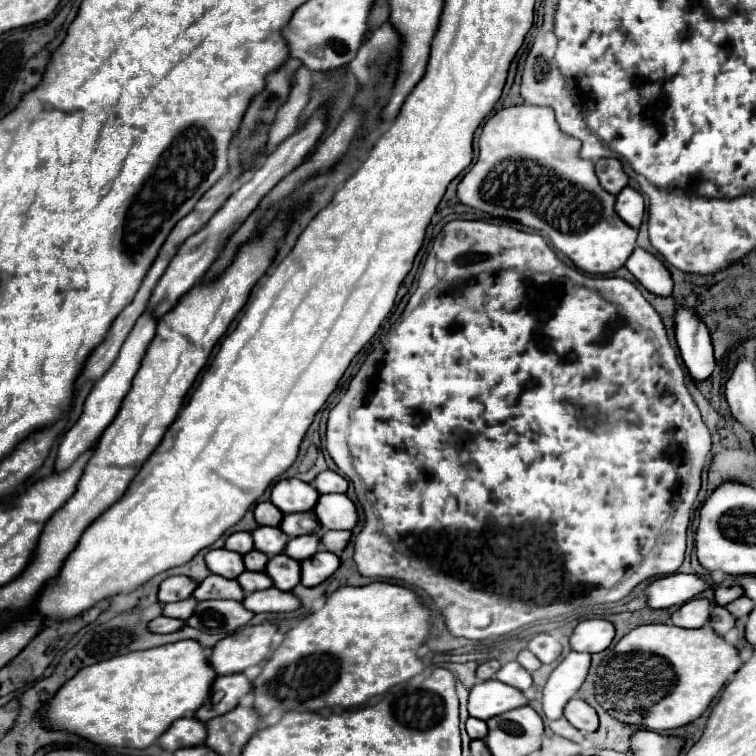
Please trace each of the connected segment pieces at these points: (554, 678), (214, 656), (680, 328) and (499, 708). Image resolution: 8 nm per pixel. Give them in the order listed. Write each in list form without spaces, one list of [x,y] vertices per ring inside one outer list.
[[[569,652],[561,664],[551,672],[543,688],[543,714],[547,720],[557,720],[563,716],[565,704],[581,688],[591,664],[591,654]]]
[[[269,622],[245,626],[235,634],[219,640],[209,656],[209,662],[217,674],[243,672],[245,668],[255,666],[267,658],[275,632],[277,626]]]
[[[677,306],[675,310],[675,338],[681,358],[693,380],[705,380],[715,368],[713,346],[709,330],[691,308]]]
[[[487,680],[471,688],[467,710],[473,718],[489,720],[505,710],[513,710],[525,704],[527,704],[527,698],[523,696],[521,690],[511,688],[499,680]]]

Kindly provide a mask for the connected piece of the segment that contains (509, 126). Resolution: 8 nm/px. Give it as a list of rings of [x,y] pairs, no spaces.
[[[521,104],[495,112],[481,130],[479,156],[473,168],[457,184],[457,198],[461,204],[477,208],[495,218],[515,220],[529,228],[541,230],[549,236],[555,250],[565,254],[579,270],[589,274],[611,274],[619,270],[635,250],[637,230],[623,224],[613,210],[615,196],[597,184],[593,162],[577,156],[581,142],[567,138],[553,116],[553,108]]]

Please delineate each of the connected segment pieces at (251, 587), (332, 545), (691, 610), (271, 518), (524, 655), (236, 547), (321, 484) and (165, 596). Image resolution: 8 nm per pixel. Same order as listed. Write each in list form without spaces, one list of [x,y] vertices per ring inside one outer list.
[[[245,570],[237,578],[237,582],[245,590],[245,594],[255,592],[255,590],[267,590],[273,586],[273,580],[269,580],[269,576],[265,572],[249,572],[249,570]]]
[[[327,530],[321,536],[321,544],[325,546],[325,550],[339,554],[347,546],[349,538],[351,538],[349,530]]]
[[[693,598],[685,602],[677,612],[671,616],[671,624],[679,628],[701,628],[707,624],[711,614],[711,602],[705,598]]]
[[[259,502],[259,504],[255,506],[255,520],[257,520],[257,524],[261,524],[261,526],[265,526],[267,522],[275,522],[275,526],[279,526],[281,518],[283,518],[283,514],[281,514],[279,508],[273,506],[271,502]]]
[[[521,650],[519,656],[517,656],[517,662],[519,662],[525,670],[529,670],[529,672],[535,672],[537,668],[541,668],[541,662],[539,662],[537,656],[531,654],[529,650]]]
[[[233,532],[227,538],[225,548],[233,550],[233,552],[239,552],[239,554],[245,554],[245,552],[251,552],[255,546],[253,546],[253,540],[251,540],[249,532]]]
[[[323,470],[315,478],[315,488],[319,494],[331,494],[331,492],[347,492],[347,480],[333,472],[333,470]]]
[[[169,576],[159,586],[159,602],[169,604],[169,602],[185,600],[193,594],[195,588],[197,588],[197,582],[189,576]]]

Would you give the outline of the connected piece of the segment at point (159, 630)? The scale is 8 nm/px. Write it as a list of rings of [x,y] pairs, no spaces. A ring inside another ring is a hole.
[[[157,616],[149,622],[149,632],[155,632],[155,634],[169,634],[169,632],[175,632],[183,626],[185,622],[181,620],[175,620],[175,618],[165,618],[165,616]]]

